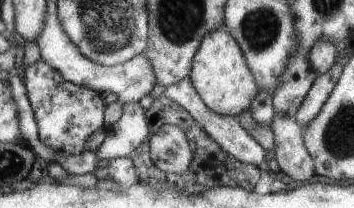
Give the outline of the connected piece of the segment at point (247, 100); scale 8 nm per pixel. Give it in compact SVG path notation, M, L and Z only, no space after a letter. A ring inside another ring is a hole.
M226 29L205 34L193 57L188 78L202 102L210 110L237 117L238 113L248 109L257 95L258 87L247 67L241 48Z

